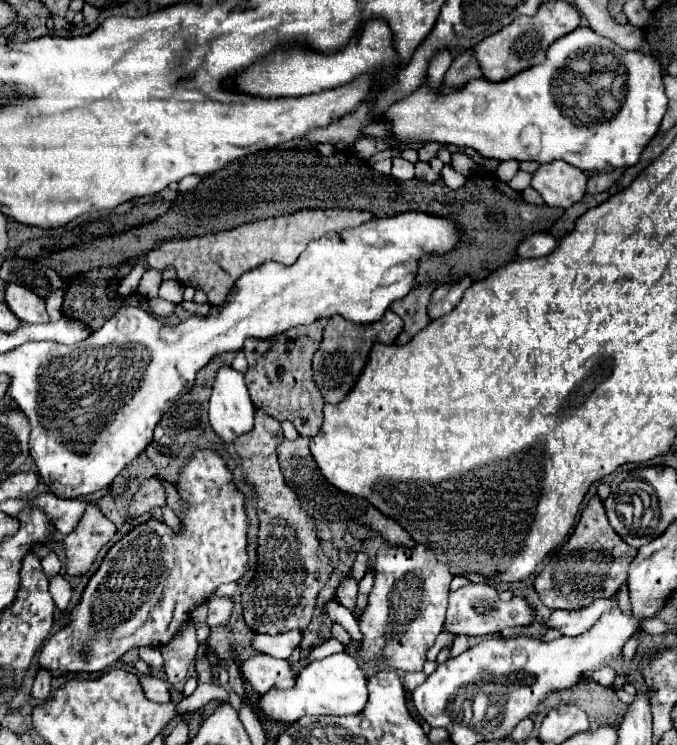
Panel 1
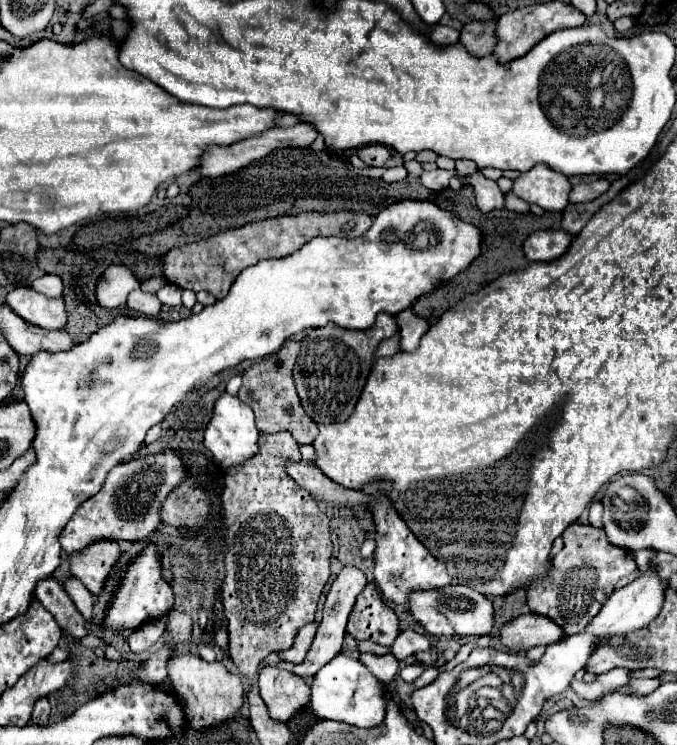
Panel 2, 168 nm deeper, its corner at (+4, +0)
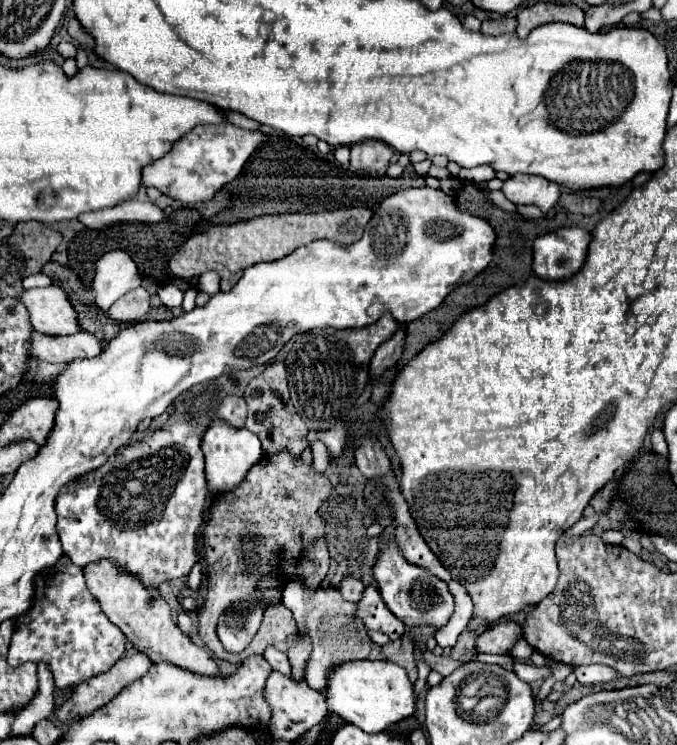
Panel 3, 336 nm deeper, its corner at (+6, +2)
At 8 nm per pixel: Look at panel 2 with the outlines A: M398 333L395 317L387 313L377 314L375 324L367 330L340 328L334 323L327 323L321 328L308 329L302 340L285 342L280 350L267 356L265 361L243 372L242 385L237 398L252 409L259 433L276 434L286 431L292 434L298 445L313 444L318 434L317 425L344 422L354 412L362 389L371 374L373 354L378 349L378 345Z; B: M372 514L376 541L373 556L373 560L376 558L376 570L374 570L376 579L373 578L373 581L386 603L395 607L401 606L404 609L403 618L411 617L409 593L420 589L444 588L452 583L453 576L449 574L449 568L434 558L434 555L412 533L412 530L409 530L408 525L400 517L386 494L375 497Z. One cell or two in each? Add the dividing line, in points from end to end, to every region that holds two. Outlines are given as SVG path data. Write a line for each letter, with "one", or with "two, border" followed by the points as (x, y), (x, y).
A: two, border (300, 341), (300, 349), (291, 371), (292, 378), (303, 411), (317, 424)
B: one

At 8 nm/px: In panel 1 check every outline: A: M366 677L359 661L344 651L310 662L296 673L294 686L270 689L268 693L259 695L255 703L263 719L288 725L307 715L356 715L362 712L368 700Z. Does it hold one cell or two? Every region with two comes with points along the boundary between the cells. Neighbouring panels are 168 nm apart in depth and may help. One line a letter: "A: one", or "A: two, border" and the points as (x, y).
A: one

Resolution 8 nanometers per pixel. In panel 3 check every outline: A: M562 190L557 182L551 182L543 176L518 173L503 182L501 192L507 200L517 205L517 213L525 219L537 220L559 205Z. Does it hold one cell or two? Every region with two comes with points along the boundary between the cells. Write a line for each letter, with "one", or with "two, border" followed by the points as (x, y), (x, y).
A: two, border (517, 205), (533, 203), (544, 214)

